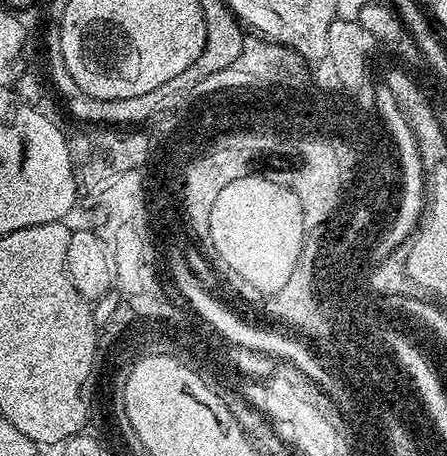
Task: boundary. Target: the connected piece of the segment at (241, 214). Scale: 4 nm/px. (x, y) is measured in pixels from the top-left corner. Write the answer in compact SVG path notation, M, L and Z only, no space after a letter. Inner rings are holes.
M248 175L229 183L217 195L217 203L213 203L211 217L211 230L215 236L214 256L219 257L232 269L235 277L245 279L251 283L256 294L270 295L280 291L281 287L289 280L293 267L301 255L303 243L302 231L302 207L294 188L278 185L267 177L255 177Z

